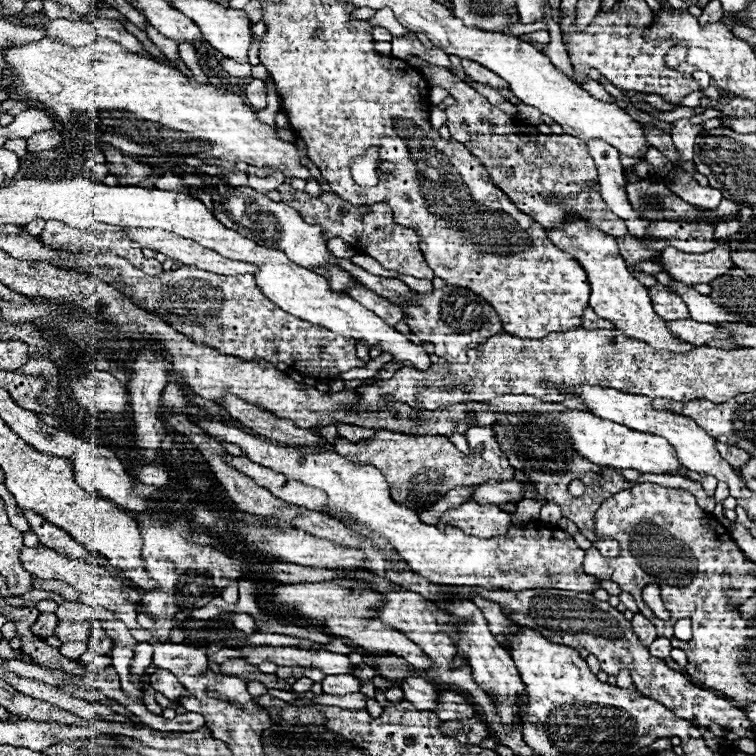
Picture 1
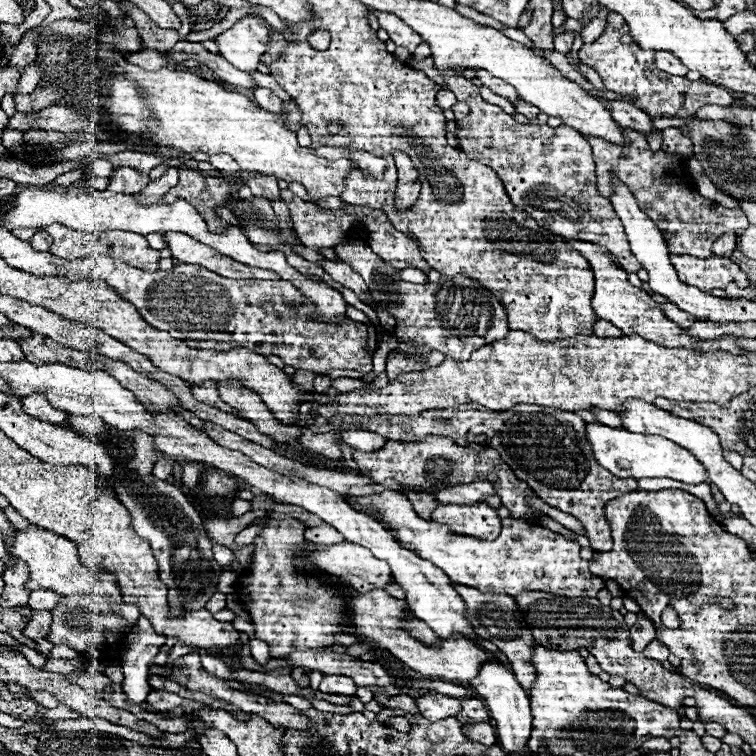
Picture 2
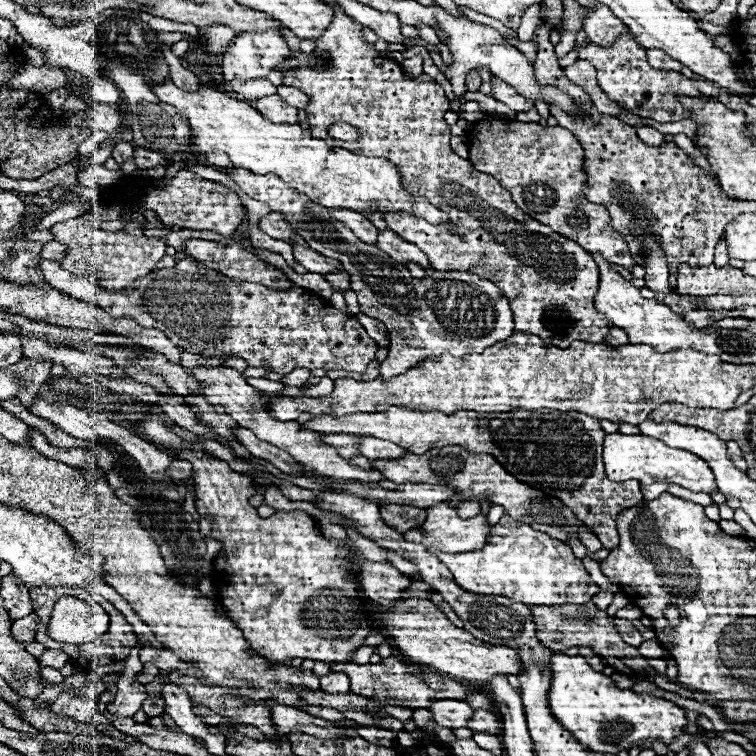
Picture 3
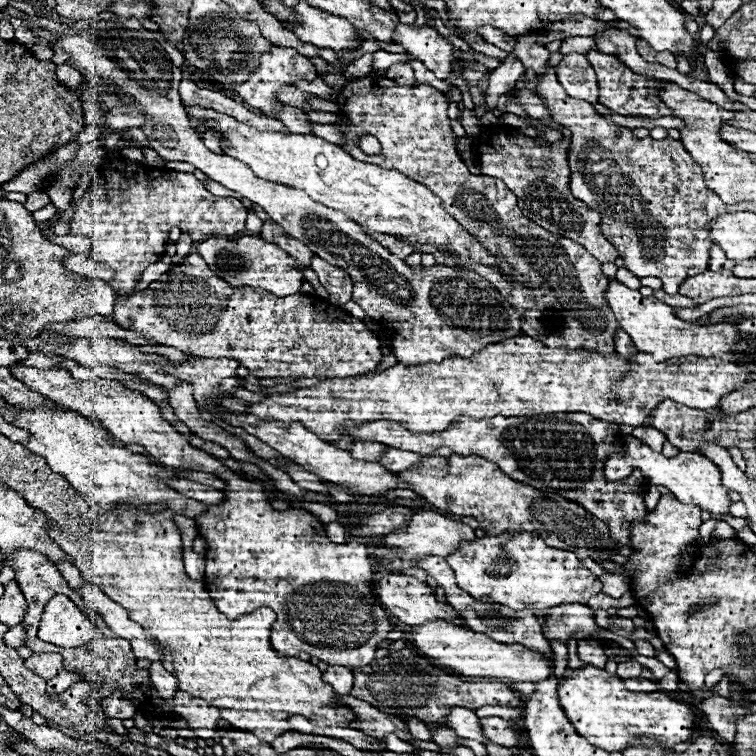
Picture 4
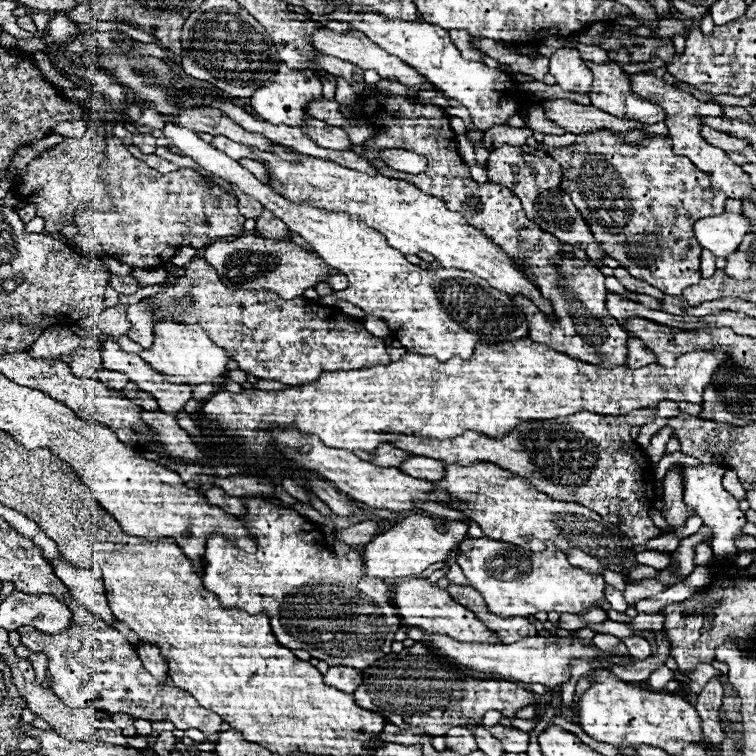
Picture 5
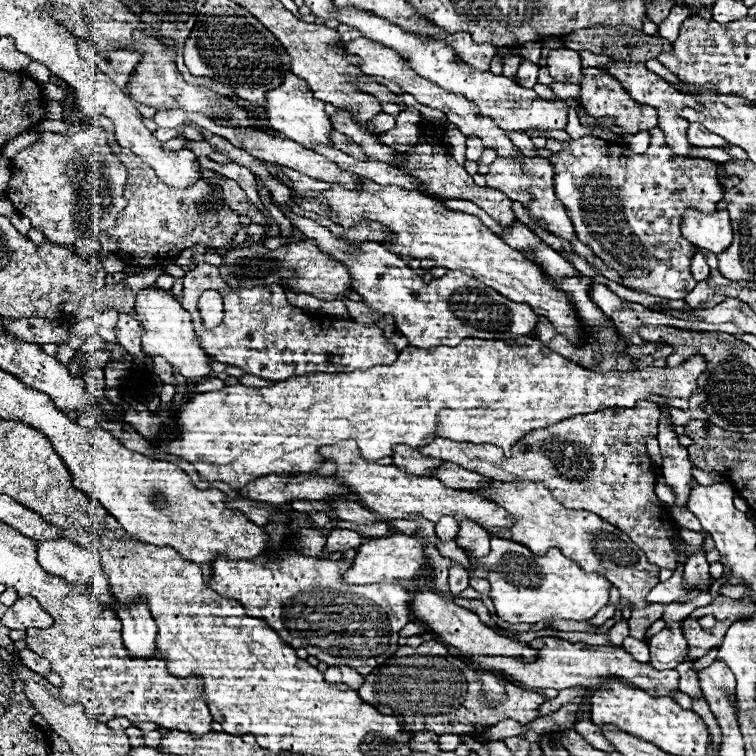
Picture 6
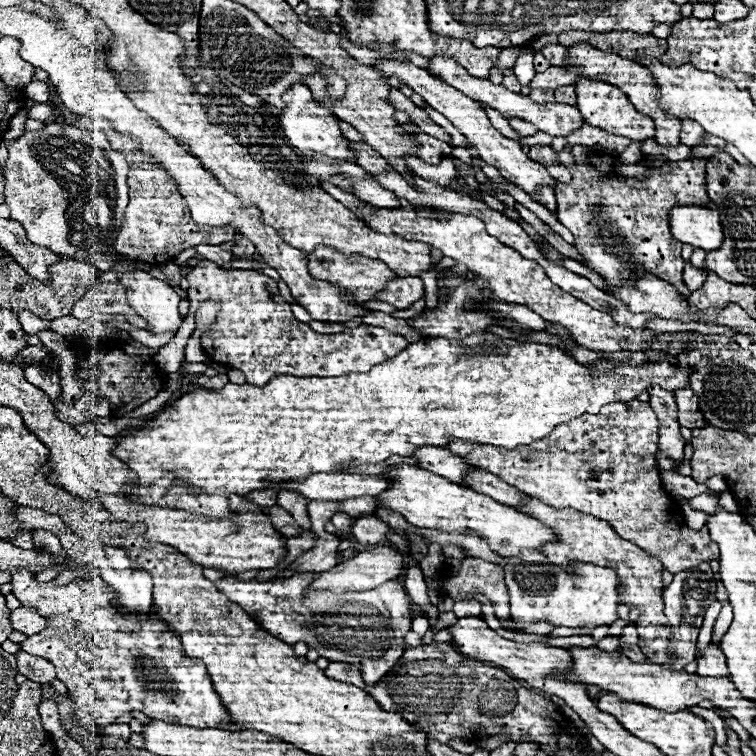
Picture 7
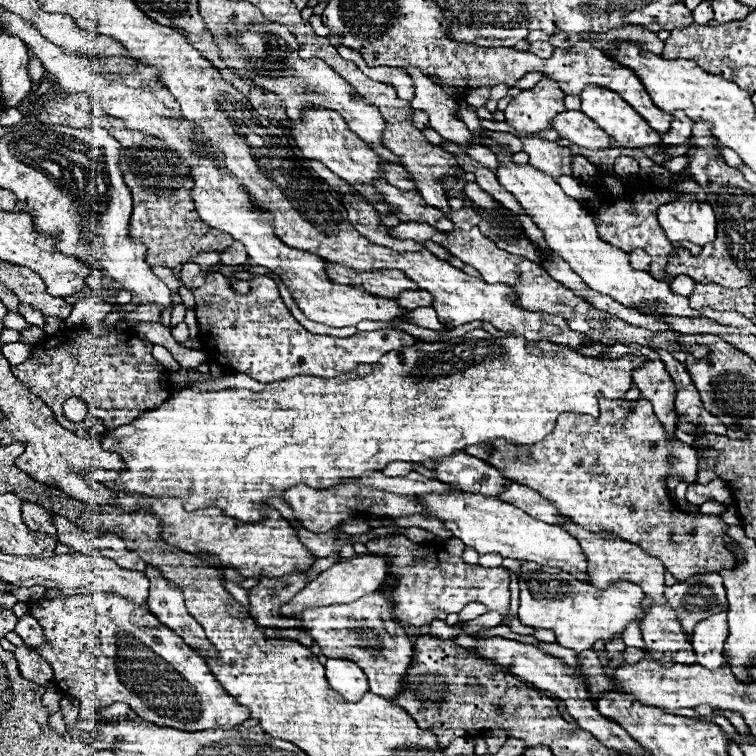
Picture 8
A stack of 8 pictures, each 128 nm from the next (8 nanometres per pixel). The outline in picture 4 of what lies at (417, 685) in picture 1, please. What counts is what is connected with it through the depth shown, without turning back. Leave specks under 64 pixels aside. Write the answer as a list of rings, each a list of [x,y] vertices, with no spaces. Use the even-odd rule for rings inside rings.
[[[452,708],[452,712],[448,714],[448,728],[456,730],[458,736],[468,738],[468,740],[478,740],[488,744],[488,738],[484,738],[484,734],[480,732],[480,720],[478,716],[468,710],[468,708]]]

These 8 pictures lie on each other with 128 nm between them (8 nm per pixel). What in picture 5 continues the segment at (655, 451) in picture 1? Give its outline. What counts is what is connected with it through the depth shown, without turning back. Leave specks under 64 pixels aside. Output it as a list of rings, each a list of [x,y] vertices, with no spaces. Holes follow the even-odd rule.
[[[702,464],[698,468],[684,466],[684,502],[704,520],[704,524],[708,528],[712,528],[712,532],[714,532],[712,550],[714,550],[716,558],[730,558],[730,556],[734,556],[734,552],[738,552],[736,538],[744,534],[742,528],[746,524],[746,516],[738,508],[738,500],[722,488],[724,472],[726,472],[726,468],[714,466],[714,464],[708,464],[708,466]]]

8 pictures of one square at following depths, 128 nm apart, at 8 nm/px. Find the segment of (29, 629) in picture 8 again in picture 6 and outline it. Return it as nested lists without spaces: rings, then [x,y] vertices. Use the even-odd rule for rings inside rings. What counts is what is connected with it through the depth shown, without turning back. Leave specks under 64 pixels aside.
[[[32,596],[18,598],[16,604],[10,606],[2,618],[2,624],[6,624],[10,630],[48,628],[52,622],[52,616]]]

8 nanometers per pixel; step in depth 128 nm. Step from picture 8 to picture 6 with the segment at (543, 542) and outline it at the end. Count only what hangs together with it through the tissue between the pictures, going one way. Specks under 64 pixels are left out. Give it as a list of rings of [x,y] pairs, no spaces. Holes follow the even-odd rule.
[[[350,440],[323,446],[320,448],[320,454],[338,464],[336,478],[346,482],[350,488],[354,488],[356,494],[360,496],[360,502],[366,508],[380,512],[388,520],[396,520],[396,518],[404,520],[410,514],[414,514],[420,520],[428,520],[428,522],[436,524],[442,516],[452,516],[458,524],[462,520],[474,520],[488,532],[508,530],[514,524],[514,518],[508,516],[508,512],[504,512],[504,508],[500,508],[498,504],[492,504],[492,500],[484,500],[484,496],[478,496],[468,490],[448,488],[438,478],[412,476],[396,466],[380,466],[372,460],[364,460],[358,454],[356,443]]]

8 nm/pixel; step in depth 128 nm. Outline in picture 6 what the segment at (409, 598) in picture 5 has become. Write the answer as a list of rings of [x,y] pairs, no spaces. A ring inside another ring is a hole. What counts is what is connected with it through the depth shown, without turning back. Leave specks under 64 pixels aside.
[[[432,590],[416,592],[412,602],[412,618],[426,624],[430,630],[434,630],[446,644],[462,650],[464,654],[478,654],[478,656],[516,656],[524,662],[536,660],[536,650],[530,648],[526,642],[518,642],[506,636],[496,634],[492,628],[488,628],[474,612],[468,612],[460,606],[456,606],[450,598],[444,598],[440,594],[434,594]]]

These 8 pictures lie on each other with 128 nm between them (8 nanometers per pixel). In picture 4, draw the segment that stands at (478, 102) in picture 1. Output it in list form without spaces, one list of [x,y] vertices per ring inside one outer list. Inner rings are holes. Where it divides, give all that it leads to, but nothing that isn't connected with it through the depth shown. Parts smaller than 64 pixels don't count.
[[[488,126],[481,131],[480,146],[478,146],[478,158],[482,166],[482,174],[500,178],[506,182],[506,186],[516,194],[518,206],[526,218],[542,226],[544,230],[566,236],[578,244],[582,244],[592,256],[596,256],[602,264],[614,262],[618,258],[616,248],[602,236],[600,232],[600,214],[586,208],[580,200],[576,200],[570,194],[568,178],[570,178],[570,166],[566,160],[568,140],[560,140],[558,144],[550,146],[534,146],[532,138],[526,138],[504,126]]]

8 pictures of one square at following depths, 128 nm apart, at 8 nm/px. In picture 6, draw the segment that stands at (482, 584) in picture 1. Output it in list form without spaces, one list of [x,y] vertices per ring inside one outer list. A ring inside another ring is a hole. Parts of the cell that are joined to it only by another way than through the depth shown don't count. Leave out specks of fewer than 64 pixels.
[[[492,538],[492,550],[488,556],[478,558],[490,568],[488,582],[492,586],[492,602],[496,616],[508,624],[536,624],[540,620],[592,620],[600,608],[608,604],[608,592],[612,584],[606,576],[588,574],[578,568],[576,562],[568,560],[558,548],[550,548],[546,556],[532,554],[526,546],[506,540]]]

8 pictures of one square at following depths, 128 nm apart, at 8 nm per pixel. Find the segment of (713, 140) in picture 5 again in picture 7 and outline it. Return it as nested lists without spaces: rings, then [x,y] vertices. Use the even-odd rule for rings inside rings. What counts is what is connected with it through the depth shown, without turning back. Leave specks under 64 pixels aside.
[[[682,118],[682,130],[680,130],[680,142],[686,146],[696,146],[702,142],[702,138],[706,136],[704,128],[700,128],[700,124],[696,124],[690,118]]]

